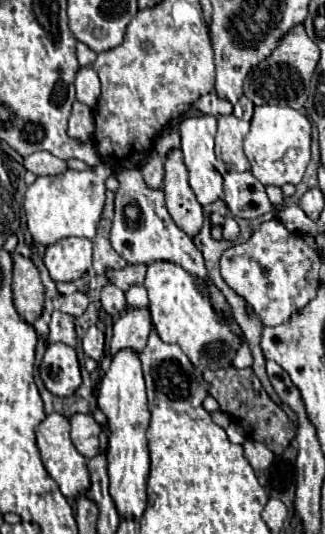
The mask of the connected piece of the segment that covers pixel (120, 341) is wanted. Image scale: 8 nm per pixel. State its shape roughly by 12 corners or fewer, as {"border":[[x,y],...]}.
{"border":[[129,307],[113,327],[111,355],[143,351],[153,323],[149,311]]}

